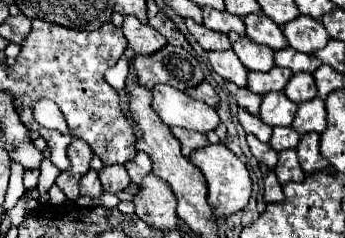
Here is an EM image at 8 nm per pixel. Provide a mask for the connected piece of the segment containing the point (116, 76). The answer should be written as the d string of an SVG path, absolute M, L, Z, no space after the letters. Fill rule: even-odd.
M128 53L123 54L118 63L106 73L106 81L116 89L116 91L120 91L120 89L124 89L124 83L126 83L126 77L128 77L128 69L130 69L130 57L128 57Z

